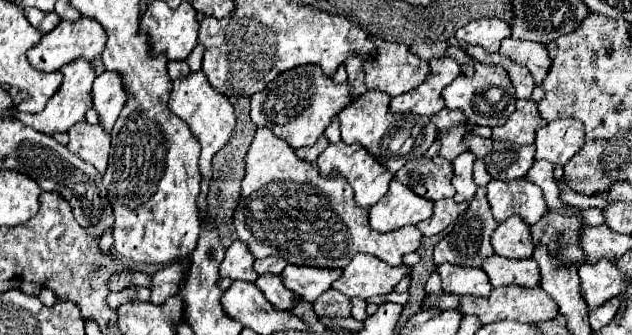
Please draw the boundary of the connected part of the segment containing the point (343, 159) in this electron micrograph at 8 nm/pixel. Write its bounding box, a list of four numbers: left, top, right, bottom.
[317,141,391,207]

